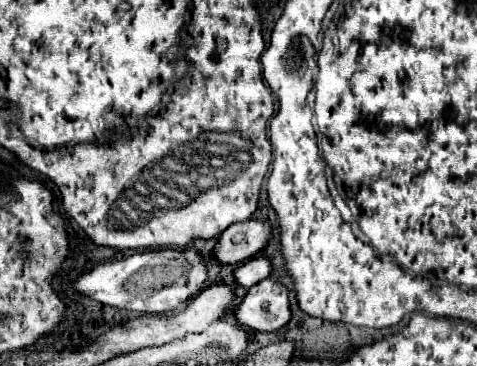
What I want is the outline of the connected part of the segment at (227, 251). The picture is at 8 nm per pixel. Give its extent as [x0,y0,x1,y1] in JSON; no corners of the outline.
[214,218,272,264]

